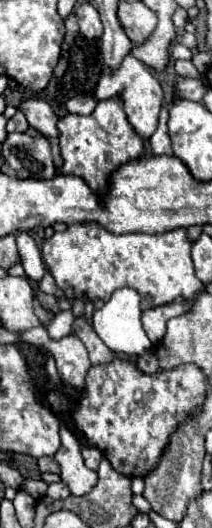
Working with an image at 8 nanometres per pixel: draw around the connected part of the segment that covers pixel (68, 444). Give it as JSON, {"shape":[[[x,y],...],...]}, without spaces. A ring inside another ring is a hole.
{"shape":[[[61,425],[61,447],[55,453],[55,459],[61,467],[61,481],[69,487],[69,491],[77,497],[87,495],[95,483],[97,483],[97,473],[87,469],[81,457],[81,443],[73,435],[73,431],[65,425]]]}

